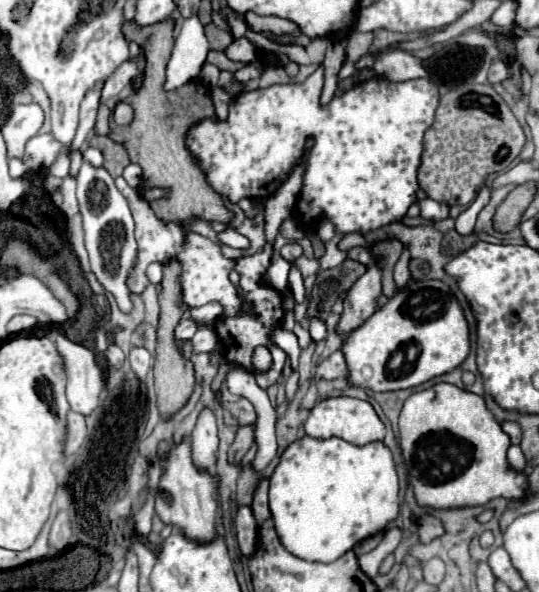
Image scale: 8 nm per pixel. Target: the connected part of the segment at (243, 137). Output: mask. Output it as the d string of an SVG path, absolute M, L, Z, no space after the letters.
M321 64L301 85L289 83L241 91L232 98L227 119L203 119L187 129L185 145L195 165L203 171L211 189L231 203L239 203L243 197L263 199L271 197L287 179L303 153L305 137L315 137L315 145L307 161L307 173L303 177L303 199L299 199L299 215L295 215L295 219L309 225L309 219L313 217L329 217L335 223L335 231L343 235L399 221L409 205L417 201L417 167L423 151L423 133L431 127L439 103L437 87L429 79L393 83L373 77L341 97L333 97L327 107L321 107L319 95L323 84L324 67Z

